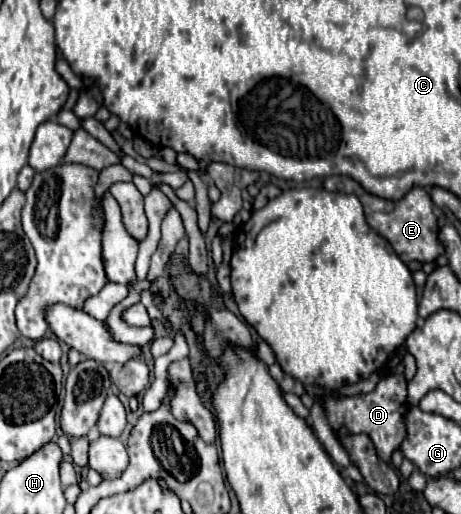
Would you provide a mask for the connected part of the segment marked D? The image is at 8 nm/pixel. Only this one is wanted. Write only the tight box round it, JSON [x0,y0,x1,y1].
[322,375,408,461]

